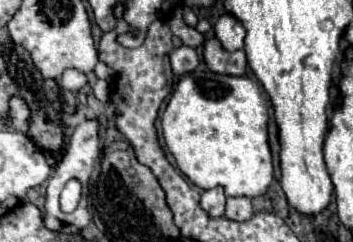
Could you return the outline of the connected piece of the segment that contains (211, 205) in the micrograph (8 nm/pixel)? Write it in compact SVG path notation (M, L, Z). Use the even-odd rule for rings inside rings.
M220 186L212 188L212 190L204 190L200 196L200 208L204 212L208 212L210 218L224 216L224 204L226 204L226 196Z

